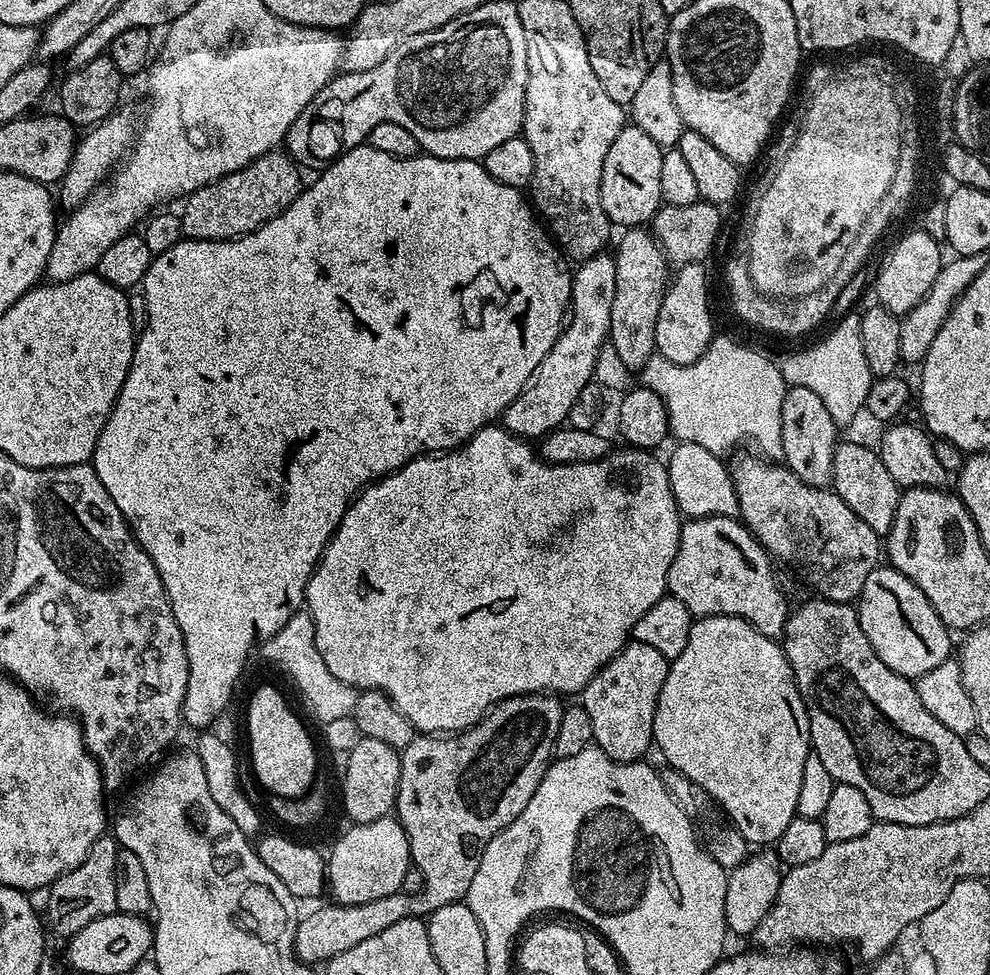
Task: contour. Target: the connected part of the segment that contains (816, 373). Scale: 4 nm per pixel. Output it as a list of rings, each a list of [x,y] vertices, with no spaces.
[[[859,315],[846,317],[829,336],[822,337],[817,344],[801,352],[790,353],[784,361],[779,361],[778,367],[785,385],[793,388],[806,386],[806,390],[818,394],[837,426],[850,423],[856,415],[864,412],[866,394],[870,394],[874,377],[870,366],[866,366],[866,354],[862,350]]]

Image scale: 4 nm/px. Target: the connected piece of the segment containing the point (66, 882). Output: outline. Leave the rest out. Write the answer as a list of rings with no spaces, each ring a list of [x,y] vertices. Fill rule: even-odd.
[[[105,834],[99,836],[94,842],[94,846],[90,846],[90,854],[86,854],[86,858],[82,858],[82,862],[78,866],[74,866],[74,870],[63,872],[50,885],[46,892],[46,895],[48,895],[48,920],[46,916],[46,924],[49,929],[52,927],[58,935],[64,936],[63,938],[71,938],[78,930],[82,930],[82,926],[90,926],[90,922],[116,911],[114,862],[118,862],[120,850],[121,847],[116,843],[115,835]]]

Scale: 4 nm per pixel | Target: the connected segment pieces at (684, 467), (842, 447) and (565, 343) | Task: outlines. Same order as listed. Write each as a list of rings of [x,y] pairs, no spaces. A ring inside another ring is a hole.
[[[677,443],[670,458],[667,457],[671,490],[681,515],[689,519],[698,517],[737,517],[740,513],[737,492],[734,490],[731,471],[717,453],[698,443]]]
[[[837,443],[834,450],[834,466],[832,467],[831,491],[838,493],[842,502],[870,526],[870,530],[886,534],[894,522],[894,514],[898,510],[901,489],[890,478],[886,466],[882,466],[882,458],[875,447],[867,448],[864,444]]]
[[[602,251],[597,256],[583,261],[573,271],[570,315],[554,346],[550,346],[546,358],[542,358],[535,376],[504,411],[502,426],[507,432],[513,432],[521,438],[547,436],[567,421],[570,406],[574,406],[578,394],[582,394],[582,390],[586,390],[586,386],[593,383],[598,354],[608,340],[610,330],[610,305],[614,302],[615,265],[615,255]]]

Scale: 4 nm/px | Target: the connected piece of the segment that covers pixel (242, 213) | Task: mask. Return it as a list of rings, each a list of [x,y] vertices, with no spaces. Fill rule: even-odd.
[[[273,150],[252,160],[242,170],[194,190],[183,201],[184,209],[178,212],[185,237],[190,240],[230,240],[261,228],[300,196],[300,168],[287,151]]]

